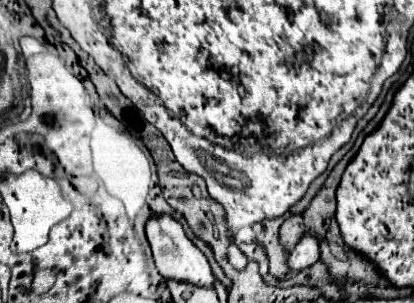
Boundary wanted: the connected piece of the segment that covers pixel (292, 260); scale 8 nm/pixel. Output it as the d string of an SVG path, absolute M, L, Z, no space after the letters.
M312 233L304 235L302 241L288 253L286 267L292 273L300 273L308 267L312 267L318 261L318 241L312 237Z

